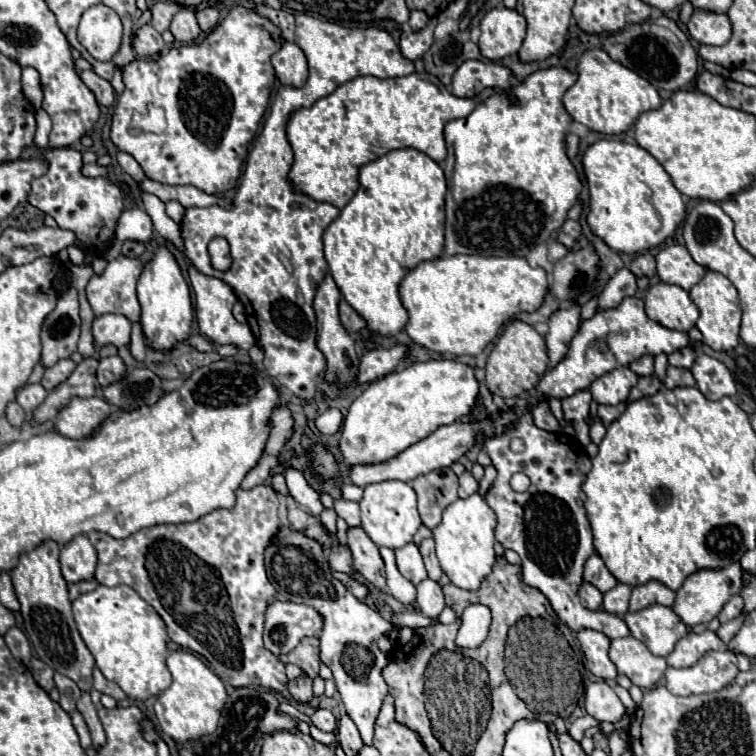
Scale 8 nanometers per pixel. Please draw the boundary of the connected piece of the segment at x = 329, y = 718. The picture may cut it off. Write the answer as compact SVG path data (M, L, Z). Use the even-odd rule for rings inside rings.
M323 708L315 710L315 714L311 716L311 722L323 732L335 732L337 728L337 718L329 710L323 710Z

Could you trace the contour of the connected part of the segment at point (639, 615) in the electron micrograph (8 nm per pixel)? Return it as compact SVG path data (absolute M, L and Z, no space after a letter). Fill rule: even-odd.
M647 606L639 612L627 612L623 616L631 636L643 642L655 656L667 656L673 652L675 644L687 636L687 626L679 616L667 606Z

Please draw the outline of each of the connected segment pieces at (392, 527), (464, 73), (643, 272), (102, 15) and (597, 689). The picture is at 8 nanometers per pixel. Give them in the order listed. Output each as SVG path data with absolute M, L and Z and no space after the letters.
M391 480L391 482L377 482L363 488L361 506L361 528L367 536L377 544L391 550L397 550L413 540L413 534L419 530L419 512L417 512L417 498L415 490L407 482Z
M467 60L463 62L453 74L453 94L459 98L473 98L487 86L509 90L511 70L497 64L497 62L481 62L481 60Z
M639 254L639 256L631 262L629 270L631 270L637 278L641 278L641 276L653 278L653 276L655 276L655 258L653 258L651 254Z
M91 6L83 12L77 38L97 60L111 58L121 44L121 20L109 6Z
M597 680L587 686L585 710L589 716L603 722L617 722L625 714L621 700L605 680Z

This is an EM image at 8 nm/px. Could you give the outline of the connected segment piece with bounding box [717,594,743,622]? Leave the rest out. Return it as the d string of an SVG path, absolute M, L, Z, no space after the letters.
M737 594L737 596L733 596L725 606L723 606L723 610L719 612L719 622L729 622L729 620L733 620L735 616L739 616L741 614L741 610L743 610L743 598Z

